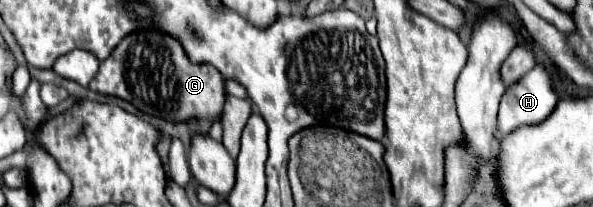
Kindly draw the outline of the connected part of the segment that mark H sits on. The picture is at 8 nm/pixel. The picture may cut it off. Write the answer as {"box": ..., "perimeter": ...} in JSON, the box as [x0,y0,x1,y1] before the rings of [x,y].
{"box":[498,65,558,137],"perimeter":[[[536,65],[528,75],[524,75],[518,83],[514,83],[506,89],[502,103],[500,103],[500,113],[498,113],[500,135],[504,137],[504,135],[516,131],[518,127],[542,123],[554,111],[556,103],[558,103],[558,91],[552,81],[552,75],[542,65]]]}

